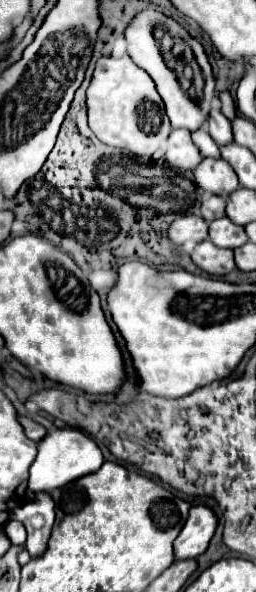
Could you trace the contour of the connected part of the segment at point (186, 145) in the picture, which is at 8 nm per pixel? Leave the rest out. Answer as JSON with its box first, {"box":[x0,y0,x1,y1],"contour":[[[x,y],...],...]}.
{"box":[166,130,202,170],"contour":[[[172,130],[170,132],[166,162],[172,168],[180,168],[180,170],[194,170],[202,162],[198,148],[190,140],[190,132],[186,132],[186,130]]]}

